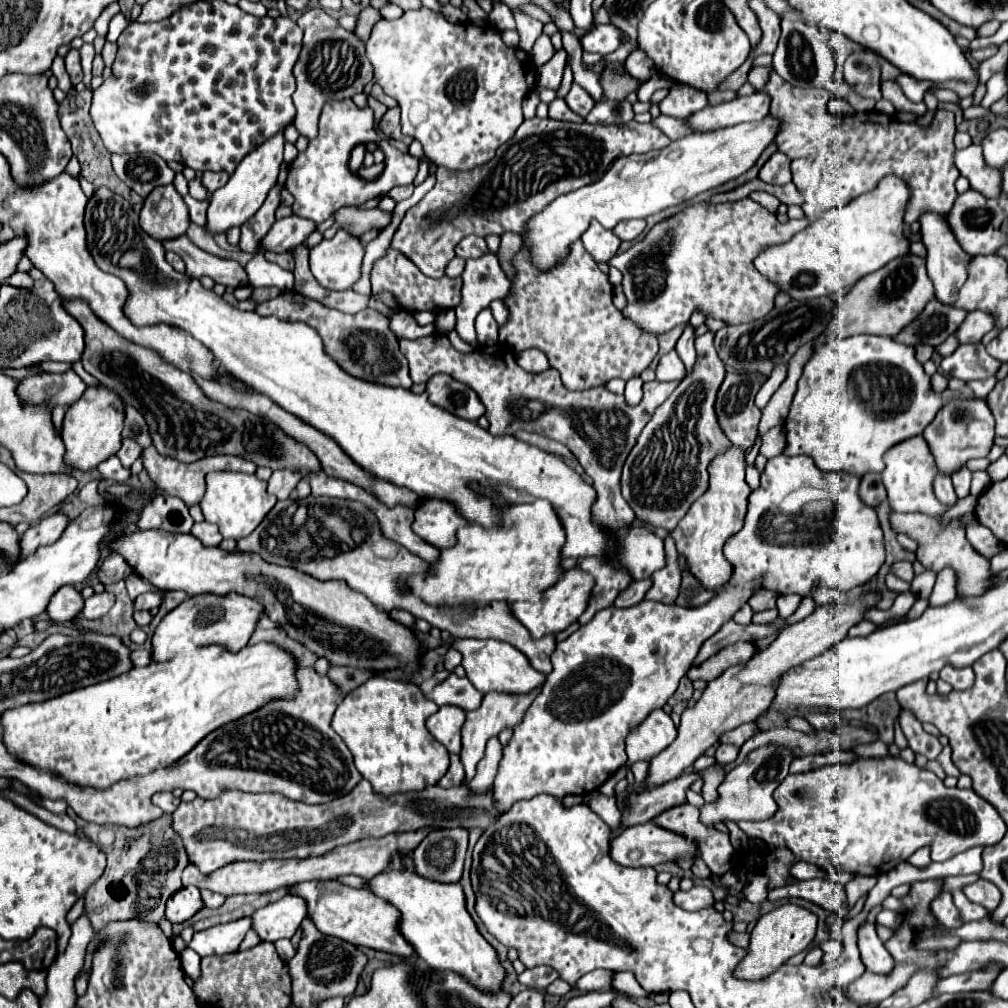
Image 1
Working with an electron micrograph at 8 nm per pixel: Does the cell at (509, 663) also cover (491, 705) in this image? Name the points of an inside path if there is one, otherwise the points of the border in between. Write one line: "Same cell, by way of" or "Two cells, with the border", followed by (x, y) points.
Two cells, with the border (483, 695), (493, 691), (497, 693), (510, 693), (511, 695), (522, 695), (523, 693), (534, 691), (538, 686), (543, 685)

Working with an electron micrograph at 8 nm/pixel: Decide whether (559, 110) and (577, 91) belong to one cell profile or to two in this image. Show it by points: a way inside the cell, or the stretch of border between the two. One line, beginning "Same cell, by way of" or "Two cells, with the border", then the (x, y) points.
Two cells, with the border (564, 99), (566, 101), (566, 104), (568, 104), (568, 106), (576, 114), (579, 114), (580, 116), (582, 116), (582, 118), (585, 119)

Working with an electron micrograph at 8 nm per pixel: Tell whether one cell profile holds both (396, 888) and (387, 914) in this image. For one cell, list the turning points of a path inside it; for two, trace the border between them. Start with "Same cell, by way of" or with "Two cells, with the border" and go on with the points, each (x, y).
Two cells, with the border (368, 886), (370, 892), (379, 896), (382, 900), (390, 902), (392, 906), (398, 909), (400, 915), (398, 932), (403, 934), (402, 938)

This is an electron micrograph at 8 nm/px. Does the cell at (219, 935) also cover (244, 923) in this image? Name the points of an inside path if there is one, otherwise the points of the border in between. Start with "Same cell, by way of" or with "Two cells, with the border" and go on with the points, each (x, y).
Same cell, by way of (232, 933)

